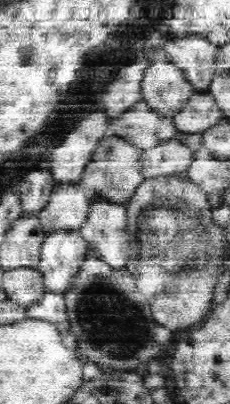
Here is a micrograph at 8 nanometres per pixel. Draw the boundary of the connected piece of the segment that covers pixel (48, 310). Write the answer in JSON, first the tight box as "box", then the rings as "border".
{"box":[26,291,72,335],"border":[[[46,291],[45,297],[39,303],[26,308],[26,317],[57,323],[57,328],[61,329],[60,332],[63,335],[71,334],[72,327],[71,323],[69,323],[64,293]]]}

